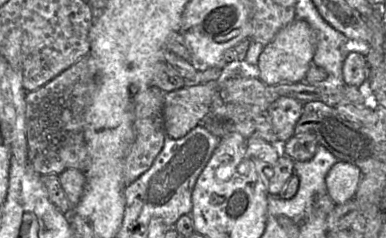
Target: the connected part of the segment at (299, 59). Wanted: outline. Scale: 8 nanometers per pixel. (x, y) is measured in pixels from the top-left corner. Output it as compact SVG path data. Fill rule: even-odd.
M294 19L282 28L273 40L263 47L257 62L258 78L267 85L290 84L303 81L315 53L314 32L304 20Z

